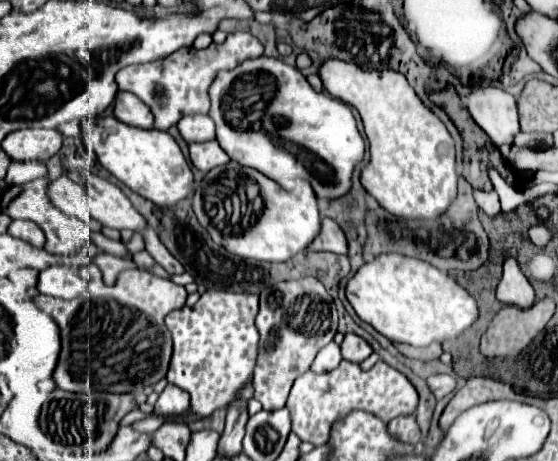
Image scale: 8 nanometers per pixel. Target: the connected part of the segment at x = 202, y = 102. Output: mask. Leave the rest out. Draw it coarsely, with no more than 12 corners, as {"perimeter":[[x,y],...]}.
{"perimeter":[[248,32],[206,50],[126,66],[120,90],[150,106],[158,130],[208,114],[208,88],[264,48]]}

